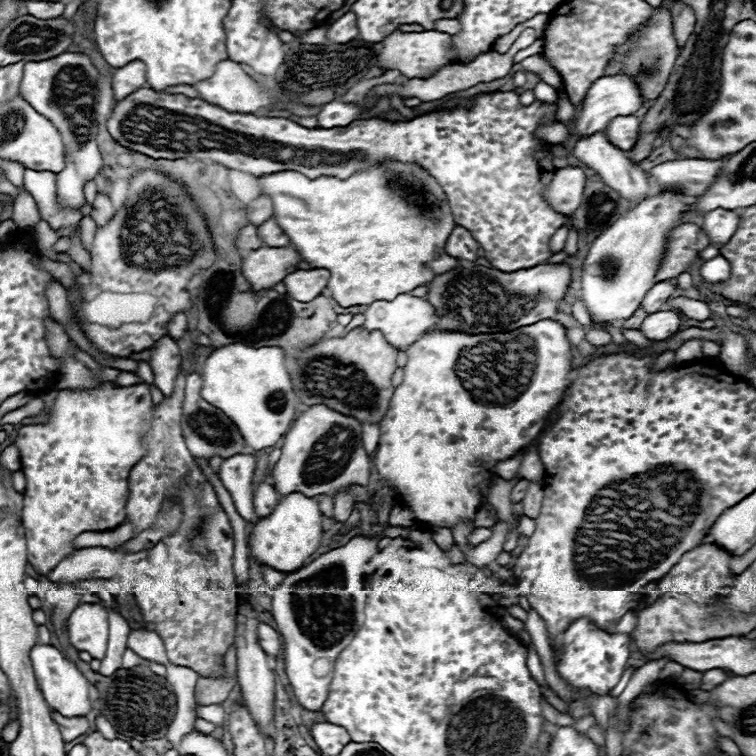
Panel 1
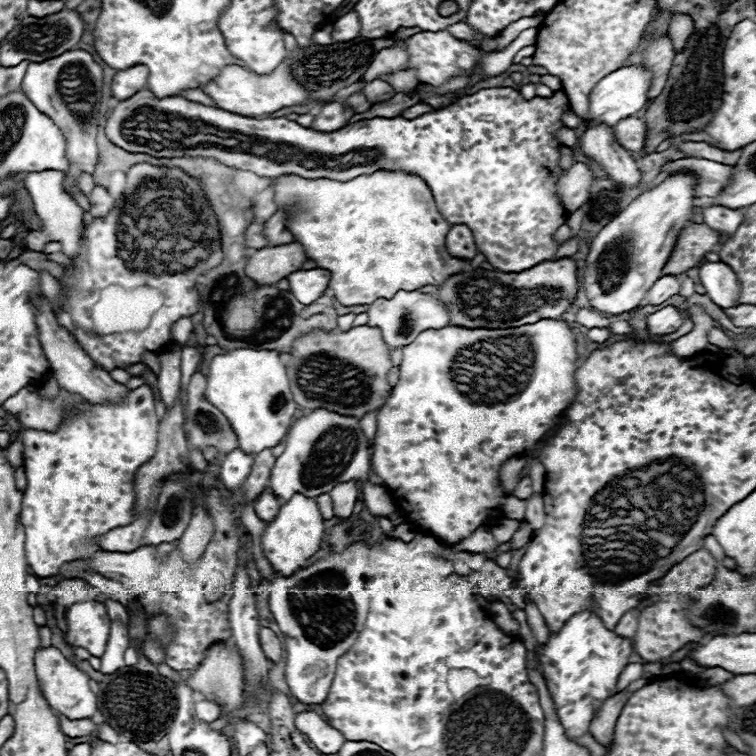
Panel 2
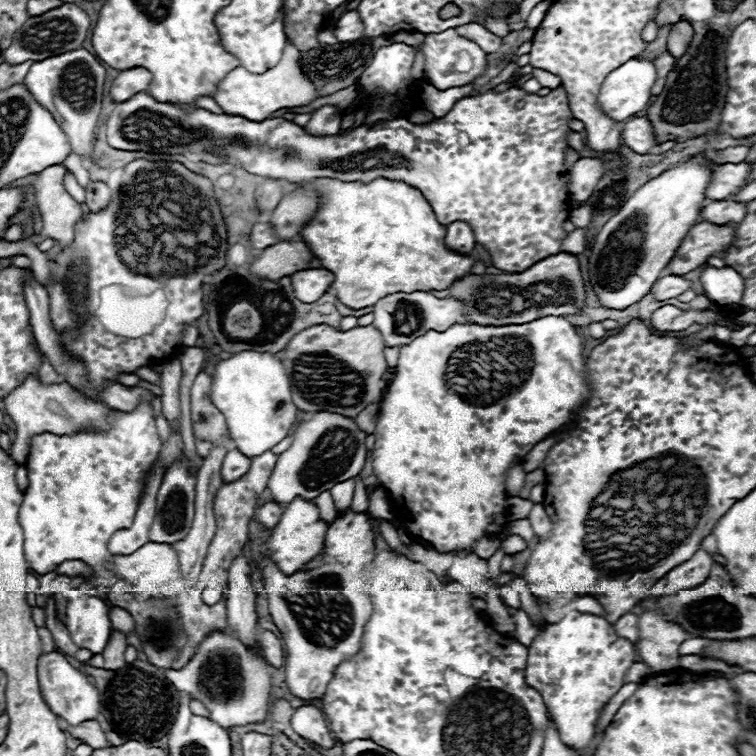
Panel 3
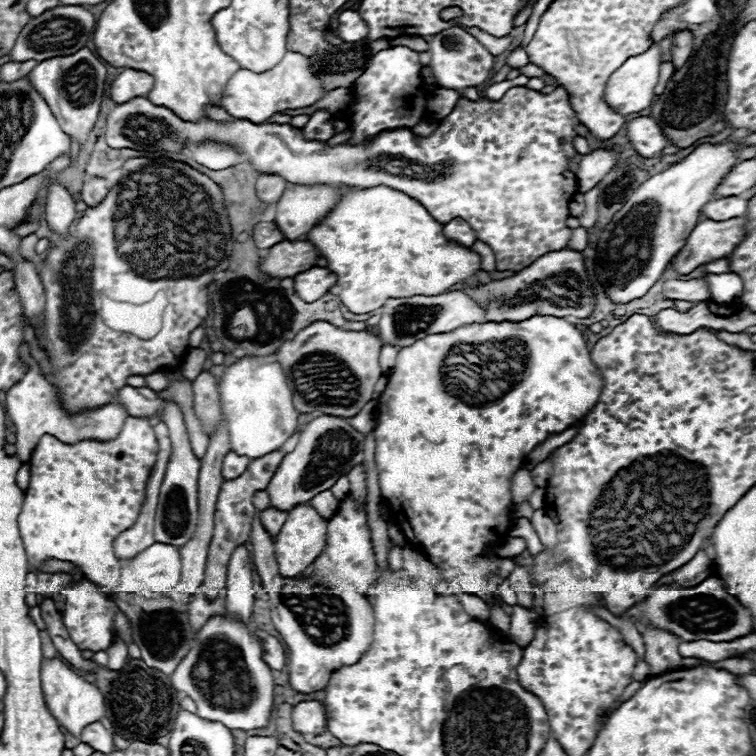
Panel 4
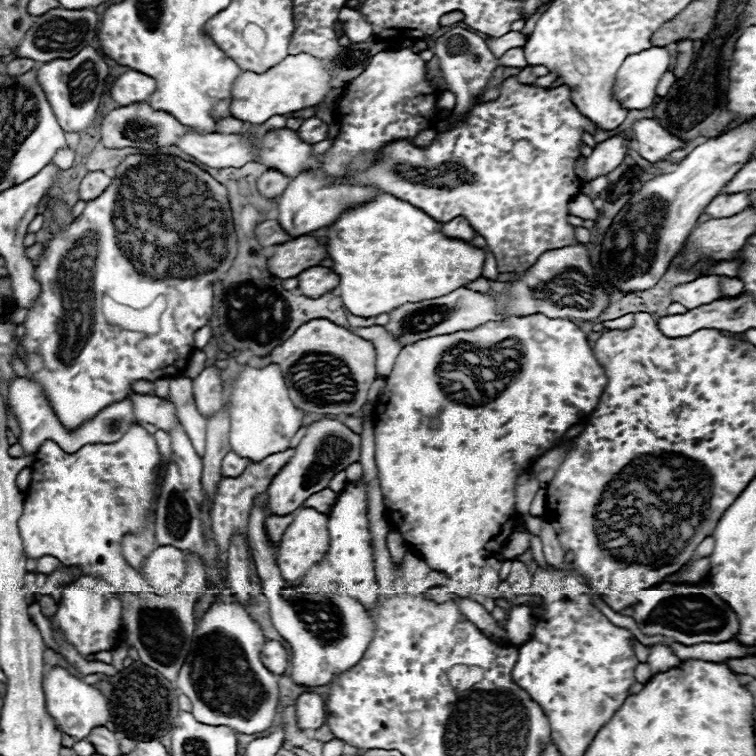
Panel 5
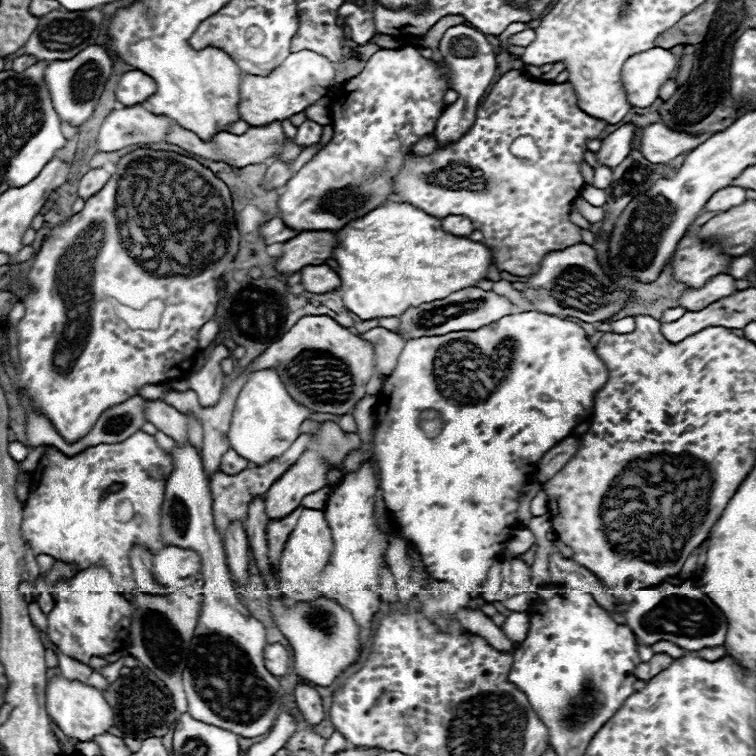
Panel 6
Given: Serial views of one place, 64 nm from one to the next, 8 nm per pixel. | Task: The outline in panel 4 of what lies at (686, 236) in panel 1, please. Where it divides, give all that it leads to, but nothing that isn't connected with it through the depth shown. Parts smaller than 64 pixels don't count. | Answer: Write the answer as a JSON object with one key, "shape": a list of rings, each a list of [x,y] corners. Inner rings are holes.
{"shape":[[[744,216],[724,222],[698,222],[696,228],[690,232],[684,248],[674,256],[670,266],[678,274],[688,274],[700,264],[706,264],[716,258],[726,258],[744,238],[744,222]]]}

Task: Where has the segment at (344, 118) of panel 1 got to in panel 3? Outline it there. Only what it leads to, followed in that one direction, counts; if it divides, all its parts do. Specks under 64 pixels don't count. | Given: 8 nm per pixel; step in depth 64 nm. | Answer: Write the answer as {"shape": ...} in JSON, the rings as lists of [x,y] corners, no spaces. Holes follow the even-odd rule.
{"shape":[[[322,106],[312,112],[312,120],[304,128],[316,136],[332,136],[340,132],[340,122],[342,112],[336,106]]]}

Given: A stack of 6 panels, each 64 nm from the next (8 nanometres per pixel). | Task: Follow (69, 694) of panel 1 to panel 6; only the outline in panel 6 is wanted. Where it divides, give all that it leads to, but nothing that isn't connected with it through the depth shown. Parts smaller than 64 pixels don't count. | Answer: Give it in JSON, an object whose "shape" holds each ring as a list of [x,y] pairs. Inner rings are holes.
{"shape":[[[62,674],[52,676],[46,686],[46,710],[52,722],[70,738],[76,738],[80,742],[94,740],[94,736],[104,734],[114,724],[114,712],[104,700],[102,692],[82,684],[80,680],[68,680]]]}

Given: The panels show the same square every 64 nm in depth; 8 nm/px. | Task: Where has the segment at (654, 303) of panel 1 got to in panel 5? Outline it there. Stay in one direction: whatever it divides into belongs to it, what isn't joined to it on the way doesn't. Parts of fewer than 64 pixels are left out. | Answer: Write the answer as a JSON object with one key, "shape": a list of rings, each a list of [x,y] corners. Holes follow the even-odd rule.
{"shape":[[[700,276],[692,282],[678,284],[670,290],[670,298],[674,302],[684,304],[688,310],[692,310],[700,304],[708,304],[708,302],[720,298],[720,290],[718,290],[720,278],[722,276]]]}

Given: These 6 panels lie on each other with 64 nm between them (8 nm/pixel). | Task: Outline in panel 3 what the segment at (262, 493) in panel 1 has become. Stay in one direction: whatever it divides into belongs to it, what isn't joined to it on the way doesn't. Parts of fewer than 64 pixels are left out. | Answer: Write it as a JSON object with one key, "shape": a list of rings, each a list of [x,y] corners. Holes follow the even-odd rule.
{"shape":[[[268,500],[268,502],[264,502],[262,506],[256,508],[256,520],[266,528],[274,528],[278,524],[282,512],[284,512],[282,504],[276,504],[274,500]]]}

